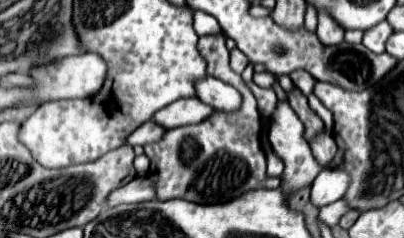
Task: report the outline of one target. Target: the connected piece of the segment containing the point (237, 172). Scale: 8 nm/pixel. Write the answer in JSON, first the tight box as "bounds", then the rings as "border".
{"bounds":[144,35,280,205],"border":[[[224,35],[200,37],[198,53],[206,61],[206,73],[210,77],[222,79],[242,93],[242,105],[238,111],[214,111],[210,117],[196,125],[170,129],[166,131],[162,141],[154,145],[154,149],[146,149],[144,145],[144,153],[150,159],[148,177],[156,183],[158,199],[186,199],[192,203],[212,205],[230,201],[248,189],[280,187],[280,179],[266,175],[266,155],[258,139],[260,113],[256,107],[256,99],[244,85],[242,77],[230,69]]]}

